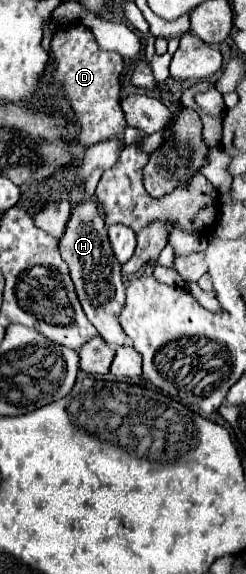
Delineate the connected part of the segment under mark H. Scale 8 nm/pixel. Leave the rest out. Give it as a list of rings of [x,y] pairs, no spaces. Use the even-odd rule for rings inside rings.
[[[86,200],[72,210],[68,228],[66,228],[64,236],[60,238],[60,254],[66,260],[66,264],[70,266],[70,278],[76,286],[78,300],[80,300],[90,324],[108,342],[108,346],[112,346],[112,348],[122,346],[126,340],[126,334],[118,324],[118,314],[124,306],[126,288],[122,284],[120,264],[110,248],[104,218],[100,216],[96,200]]]

